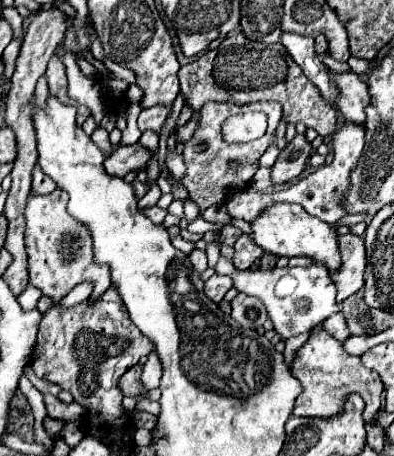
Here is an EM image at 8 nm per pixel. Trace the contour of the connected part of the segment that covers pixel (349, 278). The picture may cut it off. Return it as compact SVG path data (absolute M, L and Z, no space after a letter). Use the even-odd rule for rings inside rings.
M339 235L339 251L343 263L341 269L331 277L337 285L337 301L341 303L363 287L365 235Z

